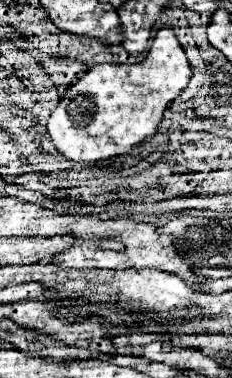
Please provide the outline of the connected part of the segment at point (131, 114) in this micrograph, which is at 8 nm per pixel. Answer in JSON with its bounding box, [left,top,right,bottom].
[47,26,191,164]

